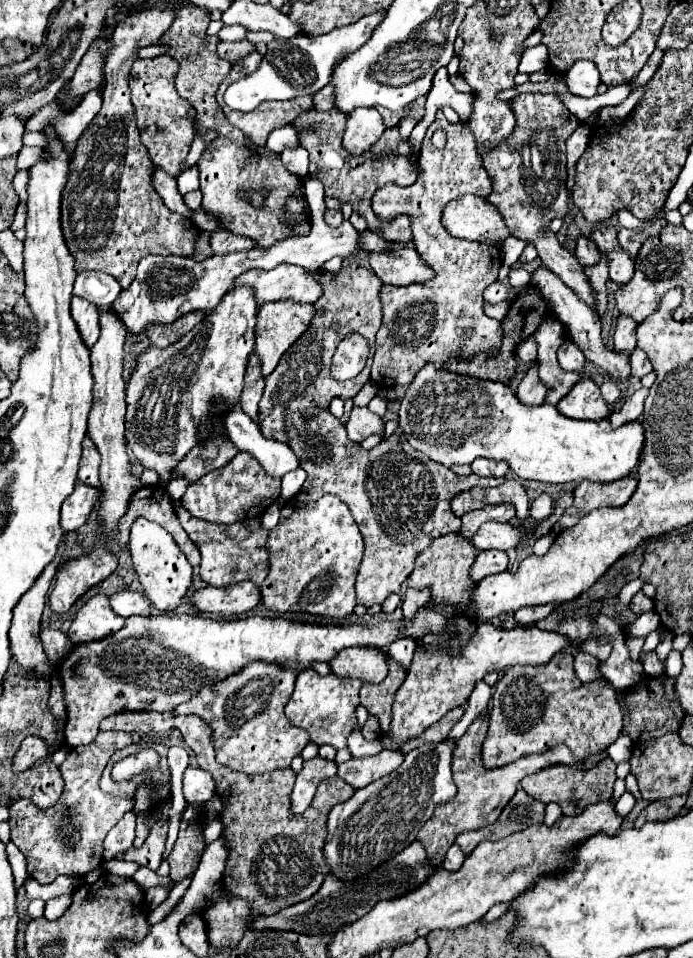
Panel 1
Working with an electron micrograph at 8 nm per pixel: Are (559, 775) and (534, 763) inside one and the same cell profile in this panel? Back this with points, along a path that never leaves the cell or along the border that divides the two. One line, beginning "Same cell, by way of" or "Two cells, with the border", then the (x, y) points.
Two cells, with the border (520, 787), (521, 780), (525, 776), (535, 774), (539, 770), (559, 764), (566, 764), (578, 769), (589, 769), (608, 757)

